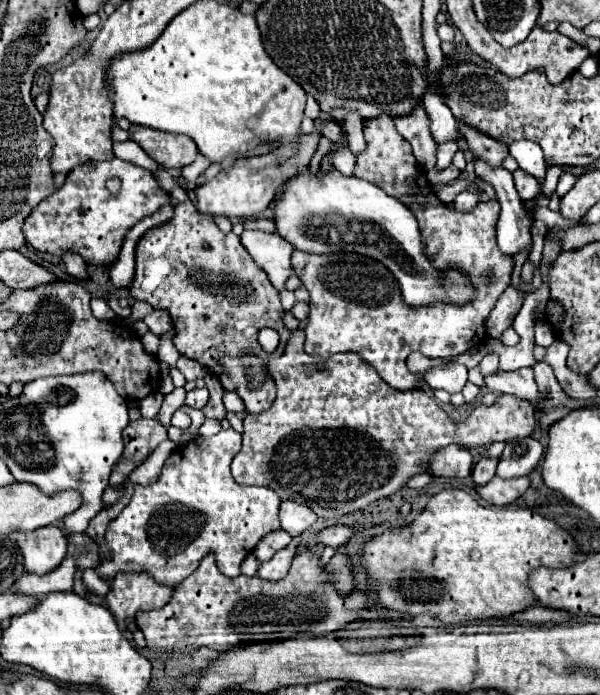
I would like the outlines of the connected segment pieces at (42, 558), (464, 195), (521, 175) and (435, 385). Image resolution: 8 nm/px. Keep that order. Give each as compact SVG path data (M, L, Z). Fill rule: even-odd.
M43 526L29 534L17 534L27 572L47 574L61 564L67 554L67 536L59 526Z
M475 182L475 184L471 184L467 190L463 190L461 194L457 194L457 198L455 198L455 210L459 210L459 212L469 212L471 208L475 208L475 204L479 204L479 194L483 192L483 188Z
M517 168L513 176L515 176L515 186L517 186L517 192L519 192L521 200L533 200L535 196L541 194L541 186L531 174L527 174L521 168Z
M449 362L437 368L431 368L423 374L423 380L433 388L433 390L445 390L449 394L461 392L461 388L467 382L467 368L457 362Z

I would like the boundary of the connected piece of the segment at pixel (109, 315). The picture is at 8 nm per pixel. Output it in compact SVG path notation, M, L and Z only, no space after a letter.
M103 298L91 299L90 307L93 316L95 316L98 320L112 321L116 318L116 314L109 307L107 301Z

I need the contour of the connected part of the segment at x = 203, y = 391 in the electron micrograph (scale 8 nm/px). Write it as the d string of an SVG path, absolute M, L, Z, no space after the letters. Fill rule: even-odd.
M195 388L195 390L187 392L185 404L187 404L189 408L197 408L197 410L201 410L201 408L207 404L207 400L209 400L209 392L207 392L207 388Z

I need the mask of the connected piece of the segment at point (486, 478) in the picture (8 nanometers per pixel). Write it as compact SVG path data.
M481 458L473 468L473 480L475 484L487 484L495 476L497 458Z

